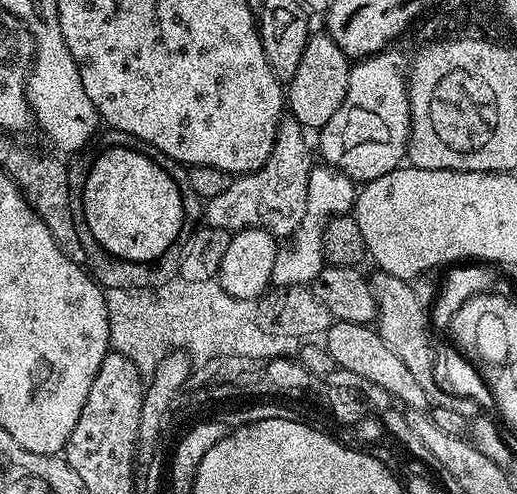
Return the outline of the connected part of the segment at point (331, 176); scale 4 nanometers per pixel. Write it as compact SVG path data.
M314 164L310 167L308 176L308 204L304 212L304 220L289 235L288 240L279 245L276 252L276 264L272 268L271 283L275 287L283 286L310 286L322 277L322 241L324 240L324 228L335 216L346 216L353 211L356 201L356 184L347 174L329 164Z

